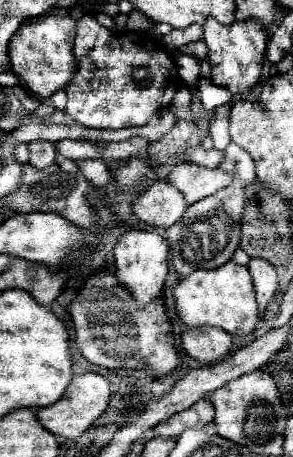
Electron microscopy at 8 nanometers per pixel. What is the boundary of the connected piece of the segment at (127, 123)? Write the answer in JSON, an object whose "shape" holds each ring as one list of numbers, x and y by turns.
{"shape":[[83,16,77,20,75,34,75,56,79,60,77,72,67,92,65,112,79,124,87,128,131,128,143,126,147,120,167,108,173,100,175,86,173,78,177,68,161,50,139,48,141,44,129,34,130,31,109,32,93,16]]}

